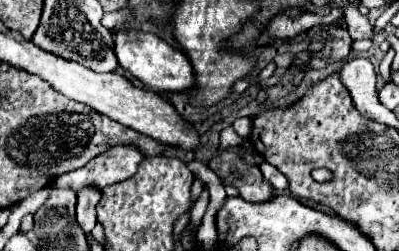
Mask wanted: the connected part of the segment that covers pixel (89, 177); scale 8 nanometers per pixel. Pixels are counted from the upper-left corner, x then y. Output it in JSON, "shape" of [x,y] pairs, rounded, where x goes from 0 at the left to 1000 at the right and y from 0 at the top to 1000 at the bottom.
{"shape":[[[278,586],[278,602],[238,625],[223,657],[173,681],[168,697],[148,697],[123,737],[148,753],[183,753],[188,769],[213,745],[253,761],[268,737],[288,737],[338,697],[353,633],[358,618],[338,586]]]}

